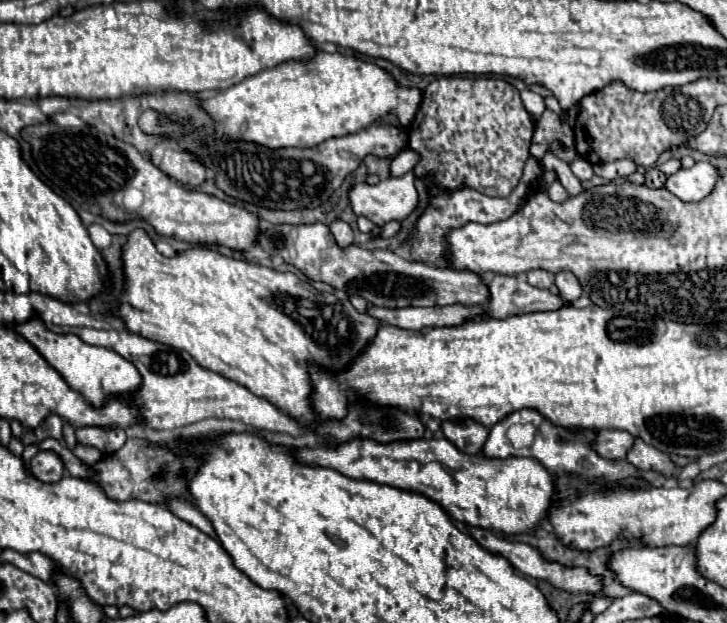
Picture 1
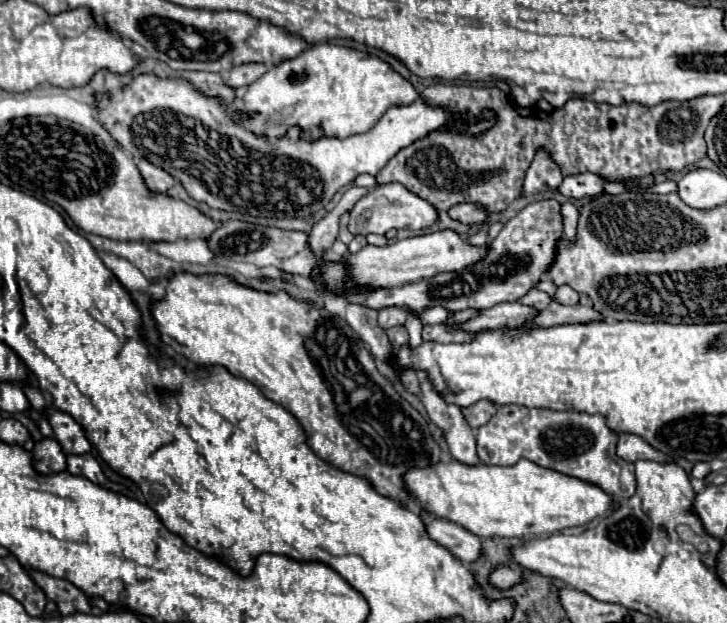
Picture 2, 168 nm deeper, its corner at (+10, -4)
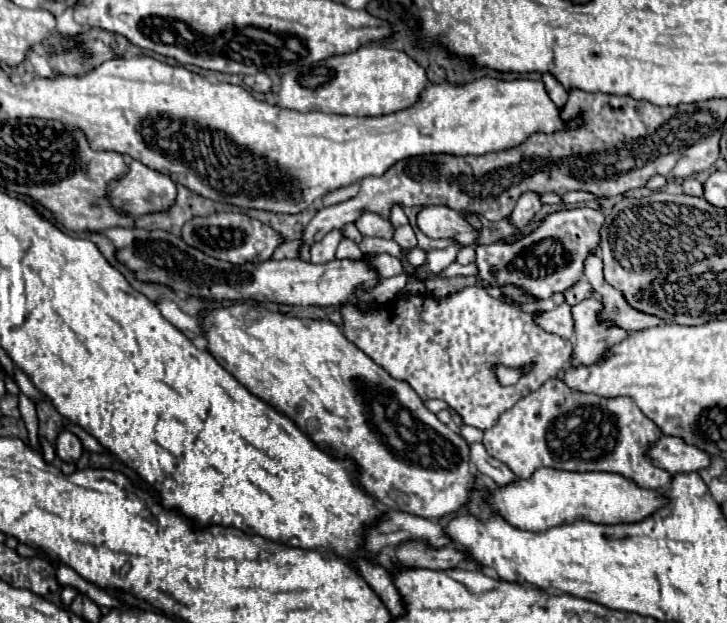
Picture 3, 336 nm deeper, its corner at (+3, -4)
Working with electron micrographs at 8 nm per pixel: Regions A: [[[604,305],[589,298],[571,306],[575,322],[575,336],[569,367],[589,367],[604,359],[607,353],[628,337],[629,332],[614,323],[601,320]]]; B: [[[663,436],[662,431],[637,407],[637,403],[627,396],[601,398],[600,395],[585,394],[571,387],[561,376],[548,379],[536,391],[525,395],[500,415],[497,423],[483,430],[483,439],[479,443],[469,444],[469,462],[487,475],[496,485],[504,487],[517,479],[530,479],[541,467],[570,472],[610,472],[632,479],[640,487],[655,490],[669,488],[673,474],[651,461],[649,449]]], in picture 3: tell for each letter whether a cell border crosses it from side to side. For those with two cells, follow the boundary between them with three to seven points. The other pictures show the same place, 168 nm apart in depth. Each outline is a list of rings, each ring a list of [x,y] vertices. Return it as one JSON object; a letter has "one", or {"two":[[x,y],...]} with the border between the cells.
{"A":"one","B":{"two":[[481,441],[483,448],[506,465],[517,478]]}}

